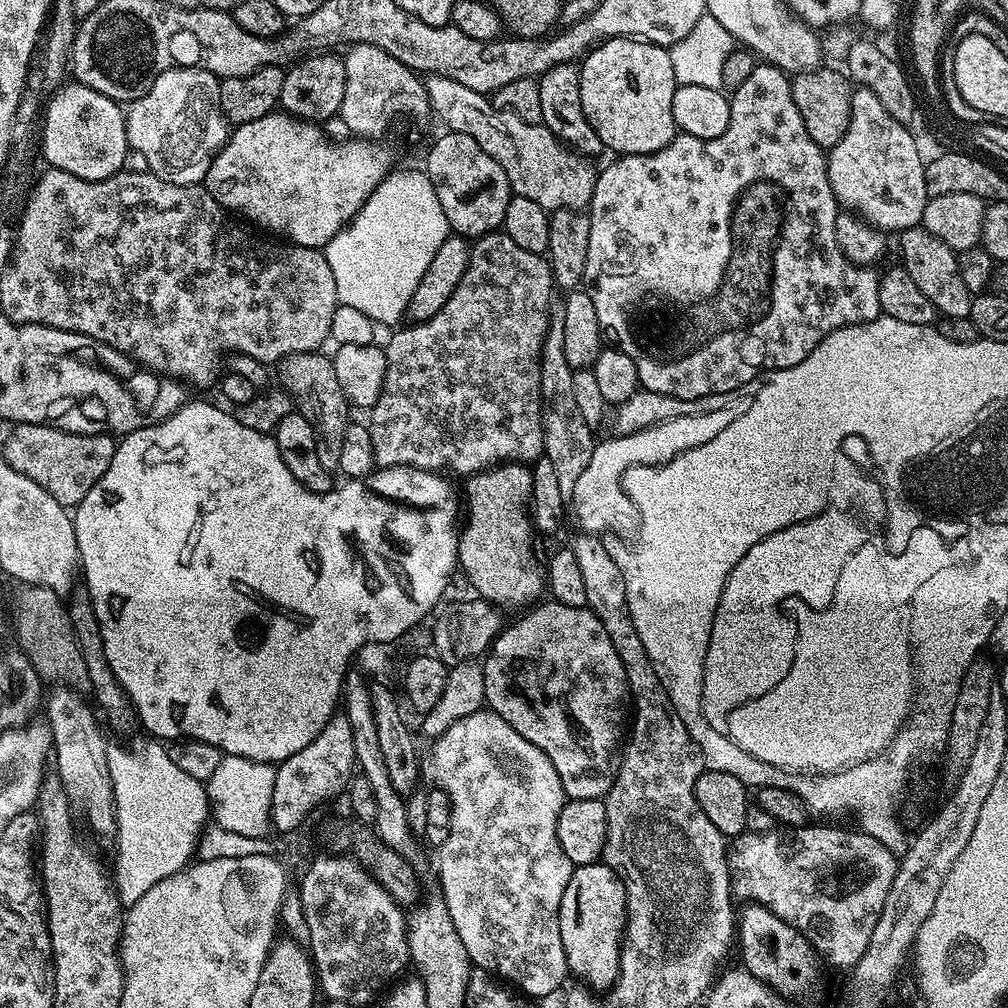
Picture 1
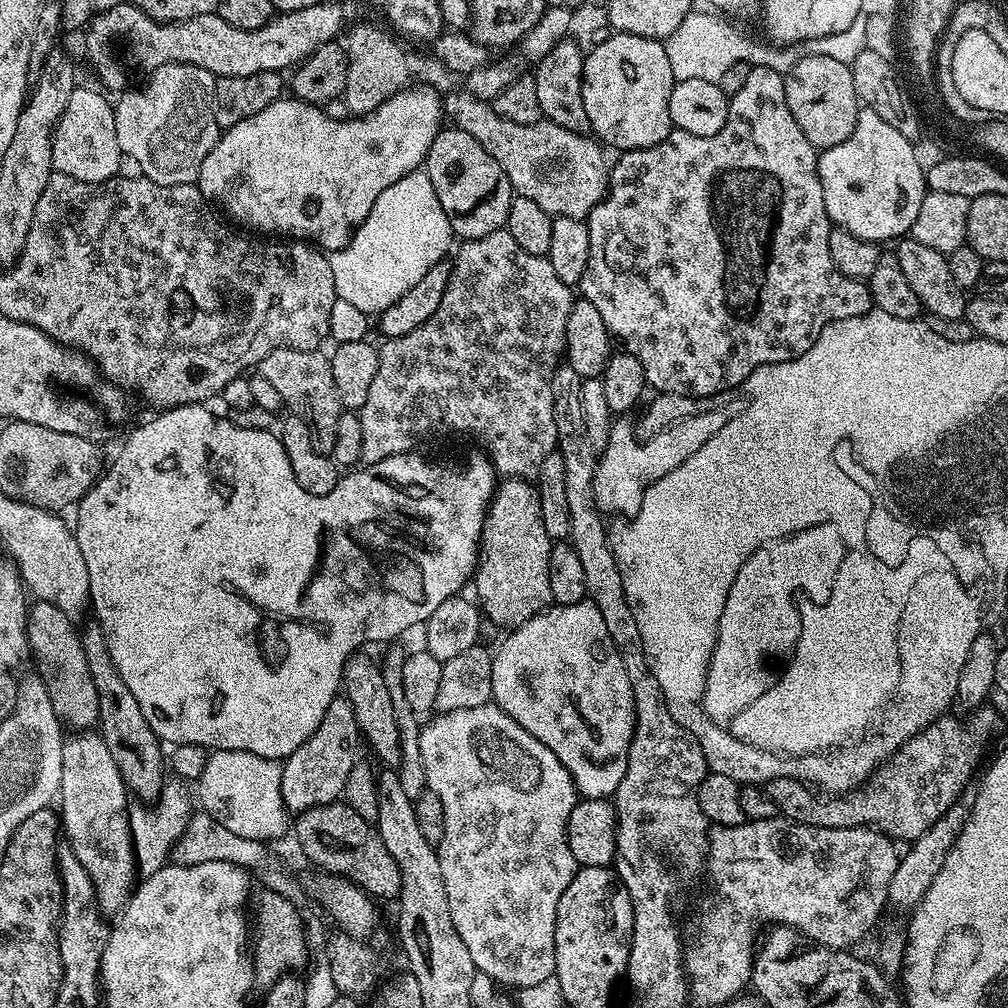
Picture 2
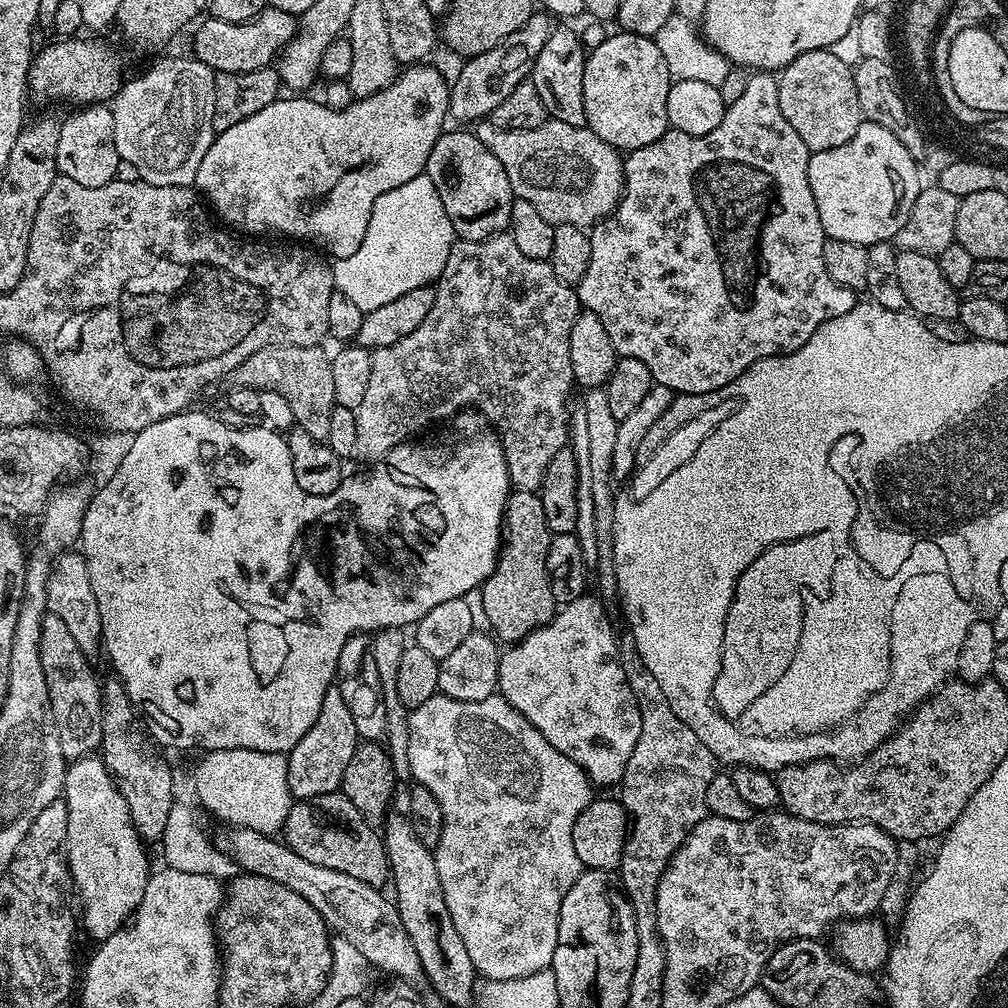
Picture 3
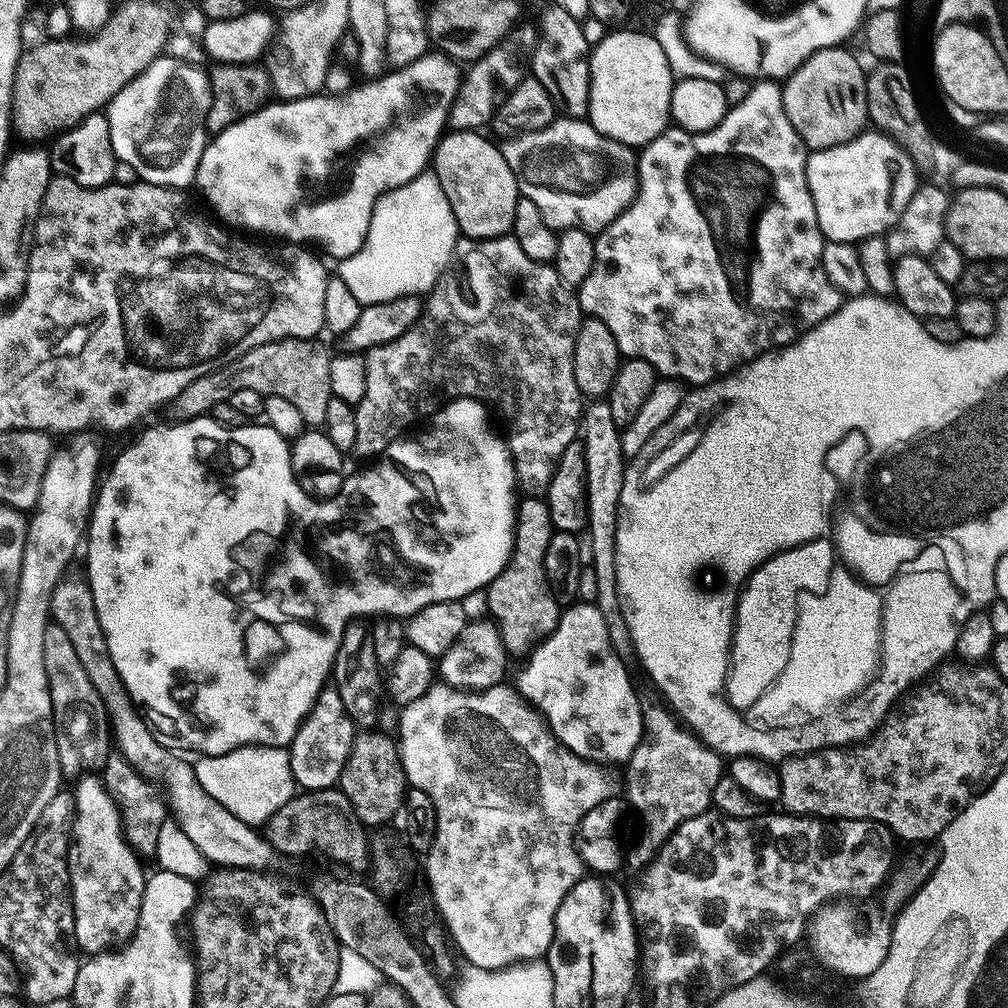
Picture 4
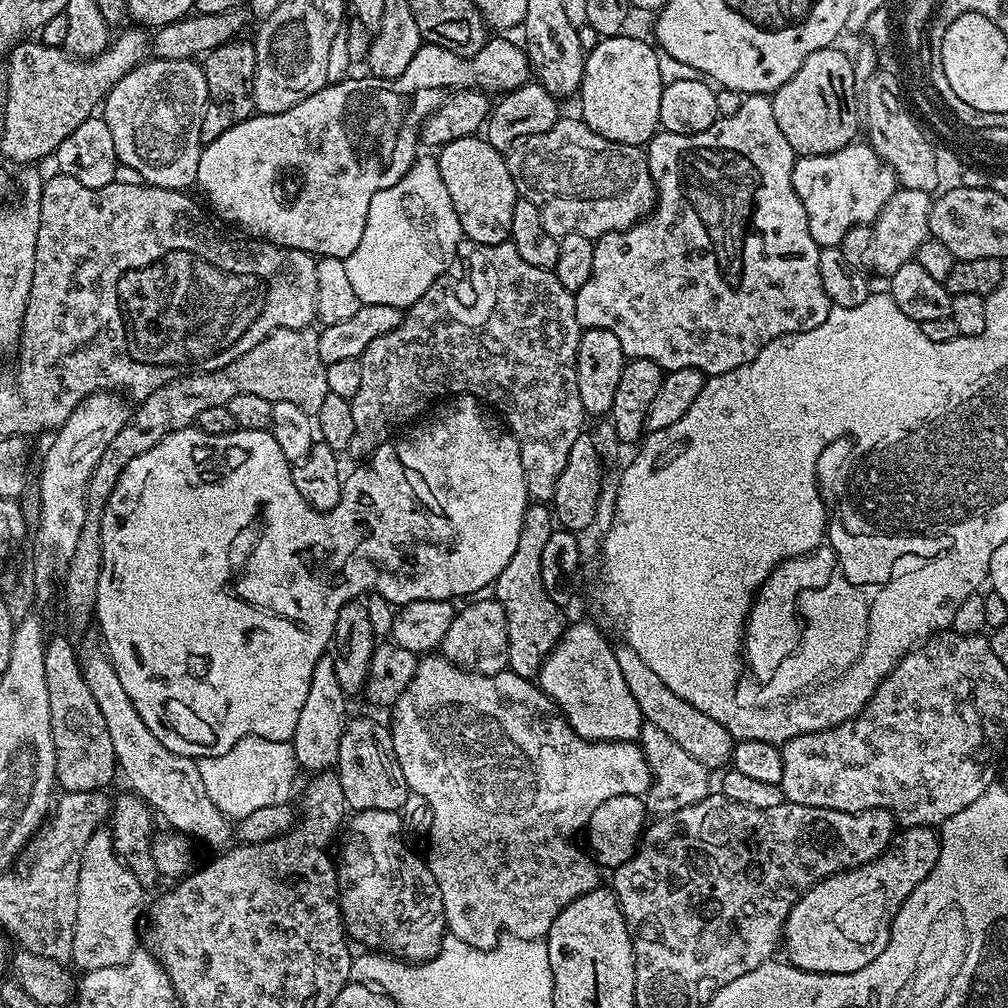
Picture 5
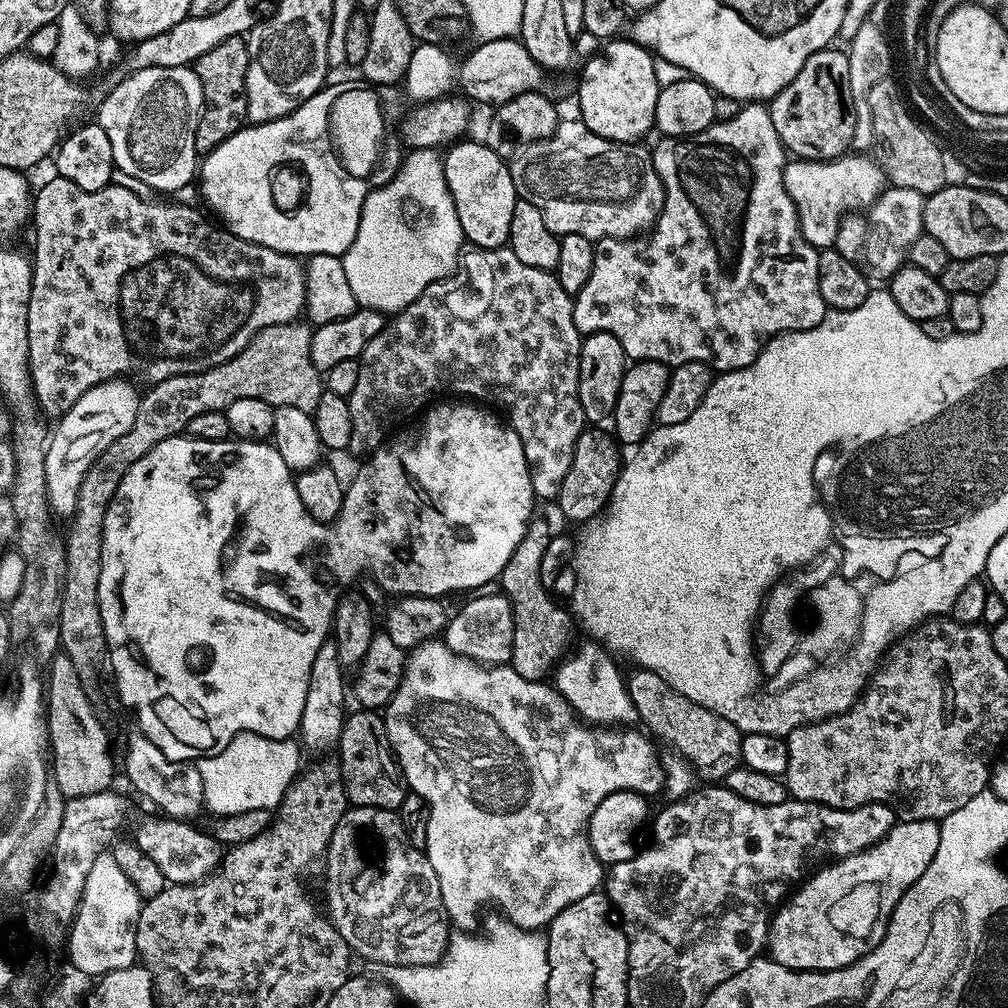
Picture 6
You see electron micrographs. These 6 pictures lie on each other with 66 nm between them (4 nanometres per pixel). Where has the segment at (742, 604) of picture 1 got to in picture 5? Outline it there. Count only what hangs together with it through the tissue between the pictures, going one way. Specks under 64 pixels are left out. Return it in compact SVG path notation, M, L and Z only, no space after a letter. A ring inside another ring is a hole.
M779 564L772 573L764 579L764 585L756 591L752 608L748 611L748 623L744 625L744 650L743 659L747 667L760 682L769 680L790 658L796 649L796 642L792 638L792 588L806 589L804 580L796 580L788 570L792 566Z

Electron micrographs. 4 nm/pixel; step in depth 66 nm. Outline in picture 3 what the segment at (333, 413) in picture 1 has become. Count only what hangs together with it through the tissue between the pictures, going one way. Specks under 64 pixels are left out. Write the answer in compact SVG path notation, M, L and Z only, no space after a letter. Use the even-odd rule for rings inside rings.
M274 344L246 358L242 366L232 369L231 383L238 388L254 388L257 392L282 394L294 410L298 428L310 434L317 441L327 441L330 434L330 414L336 408L334 381L330 374L332 365L329 353L320 346L294 346Z

